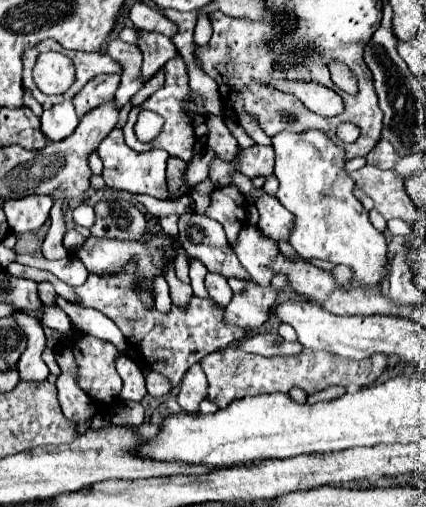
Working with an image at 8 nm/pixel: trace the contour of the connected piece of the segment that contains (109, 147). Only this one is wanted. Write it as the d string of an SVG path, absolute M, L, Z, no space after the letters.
M114 129L110 131L110 135L102 141L102 145L98 147L98 155L104 163L104 181L110 189L116 191L128 191L128 193L144 193L156 199L168 199L168 189L166 189L166 161L168 161L168 153L154 147L150 151L144 153L136 153L134 149L130 149L124 143L124 135L122 131Z

